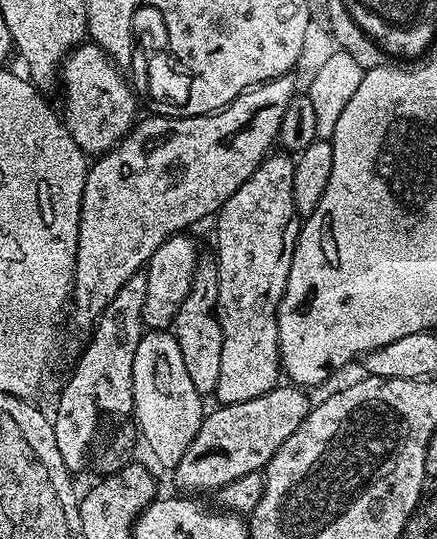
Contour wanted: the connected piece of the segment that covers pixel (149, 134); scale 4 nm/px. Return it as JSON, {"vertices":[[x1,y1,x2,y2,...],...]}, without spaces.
{"vertices":[[286,74,271,79,268,83,261,83,259,86,251,88,250,91,243,92,227,107,222,107,219,111,213,111,210,115,190,115,180,119,159,113,156,114,156,119,140,118,120,143,116,143,111,150,103,152,88,166,85,193,81,197,81,217,79,218,77,257,75,258,75,282,70,294,73,307,75,303,75,323,84,333,90,332,94,328,95,324,99,322,99,318,103,316,103,310,107,308,109,301,113,301,113,297,117,297,117,289,121,289,121,285,125,285,125,281,129,281,129,277,133,277,137,271,146,268,147,263,153,257,153,253,157,253,157,249,161,249,161,245,166,239,178,233,186,232,188,230,186,227,201,222,206,215,208,217,214,216,219,208,225,205,225,201,229,201,229,197,233,197,233,193,237,193,237,189,241,189,241,185,245,185,245,181,249,181,249,177,272,150,271,142,274,139,276,142,280,138,283,118,289,109,291,100,297,94,297,88,295,88,295,83,291,78,290,74]]}

